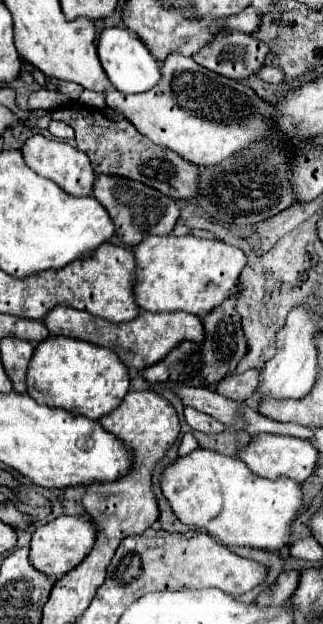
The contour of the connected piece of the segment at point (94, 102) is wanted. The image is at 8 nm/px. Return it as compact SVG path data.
M84 89L79 102L89 108L104 108L106 106L105 94Z

